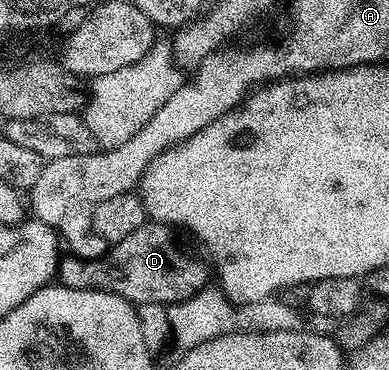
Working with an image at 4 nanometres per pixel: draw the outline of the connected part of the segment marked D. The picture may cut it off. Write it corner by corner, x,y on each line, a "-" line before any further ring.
146,221
129,236
112,244
106,254
98,259
85,260
70,253
66,254
59,263
60,286
111,293
134,305
147,302
172,305
195,298
199,292
210,286
210,264
188,255
173,240
172,234
174,232
166,224

